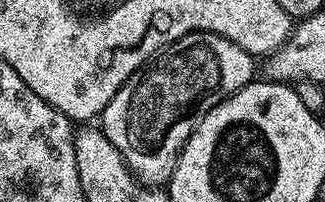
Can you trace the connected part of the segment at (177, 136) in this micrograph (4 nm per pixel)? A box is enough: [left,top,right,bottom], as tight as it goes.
[101,32,256,186]

